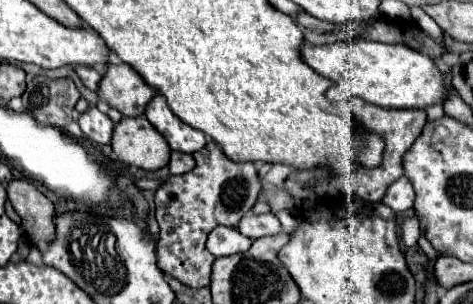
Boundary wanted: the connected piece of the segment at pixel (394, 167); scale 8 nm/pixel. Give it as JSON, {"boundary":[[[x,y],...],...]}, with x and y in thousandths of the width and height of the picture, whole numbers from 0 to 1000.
{"boundary":[[[765,345],[761,359],[761,398],[770,391],[770,424],[778,431],[799,431],[812,464],[816,464],[816,490],[812,490],[812,516],[808,516],[808,543],[799,549],[799,582],[791,582],[791,569],[778,569],[778,661],[799,668],[820,609],[833,602],[841,582],[850,582],[850,516],[854,503],[871,484],[871,470],[879,464],[879,451],[888,444],[896,405],[901,405],[901,365],[896,359],[846,359],[846,365],[829,365],[829,359],[812,359],[812,352],[791,352],[791,345]]]}

